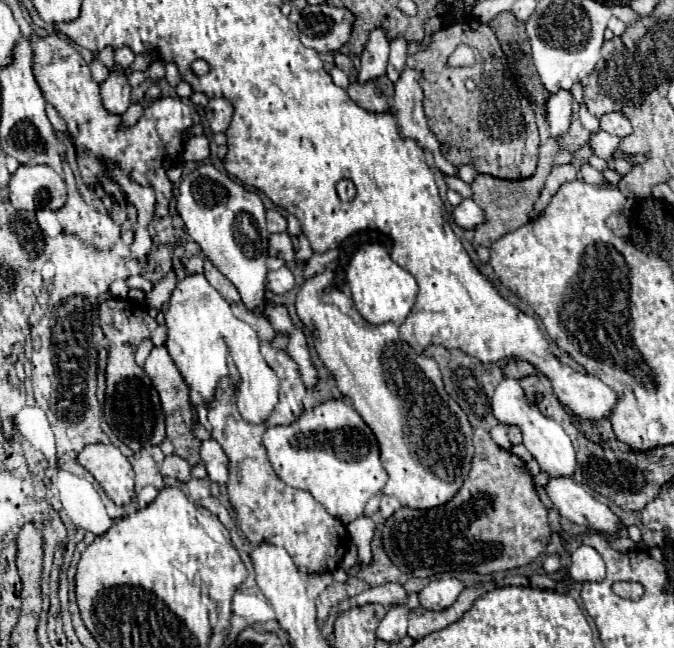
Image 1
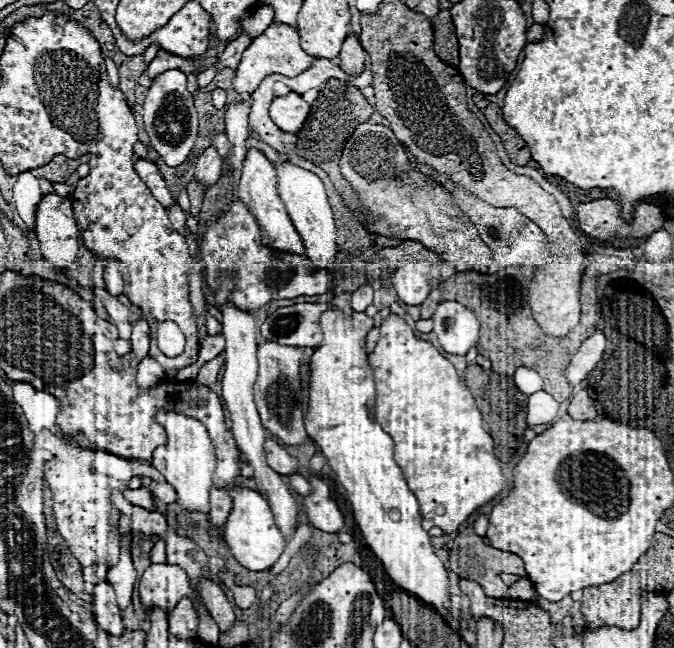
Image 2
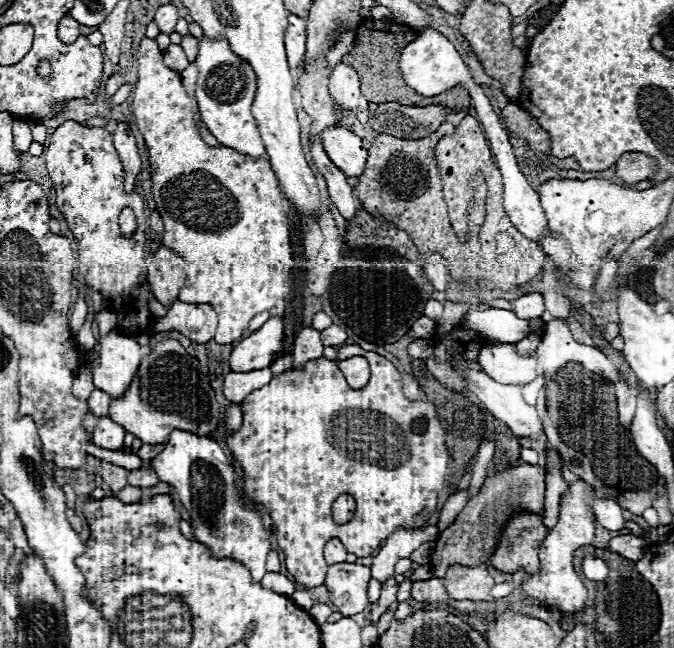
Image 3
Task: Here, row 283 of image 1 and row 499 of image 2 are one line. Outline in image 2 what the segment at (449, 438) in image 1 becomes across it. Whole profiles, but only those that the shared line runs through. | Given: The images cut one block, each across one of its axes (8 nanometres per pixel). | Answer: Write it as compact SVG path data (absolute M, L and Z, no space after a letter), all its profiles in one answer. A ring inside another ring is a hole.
M308 476L308 480L312 484L312 494L304 498L304 506L310 524L324 532L338 532L344 526L344 518L338 504L330 498L328 484L318 476Z

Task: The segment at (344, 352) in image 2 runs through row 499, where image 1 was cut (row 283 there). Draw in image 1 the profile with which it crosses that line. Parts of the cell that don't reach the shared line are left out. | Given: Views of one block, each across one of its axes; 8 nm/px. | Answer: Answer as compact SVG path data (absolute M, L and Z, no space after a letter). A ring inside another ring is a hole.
M377 243L364 244L356 250L356 254L352 256L350 266L346 270L346 280L350 284L356 310L370 324L394 322L396 326L400 326L406 320L406 316L410 314L414 300L416 300L416 292L418 292L414 276L410 272L406 272L404 268L400 268L390 258L386 248Z

